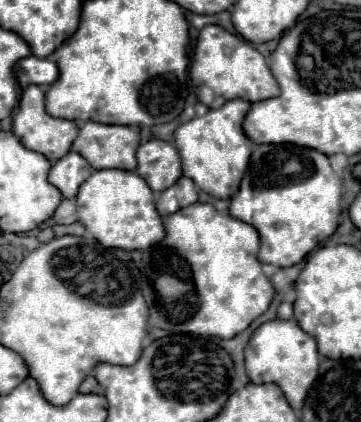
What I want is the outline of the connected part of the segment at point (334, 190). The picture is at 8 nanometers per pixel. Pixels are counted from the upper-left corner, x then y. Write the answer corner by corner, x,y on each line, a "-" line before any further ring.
262,144
254,148
240,190
230,200
230,216
258,230
262,264
288,268
336,232
340,196
342,180
332,170
328,156
294,144

